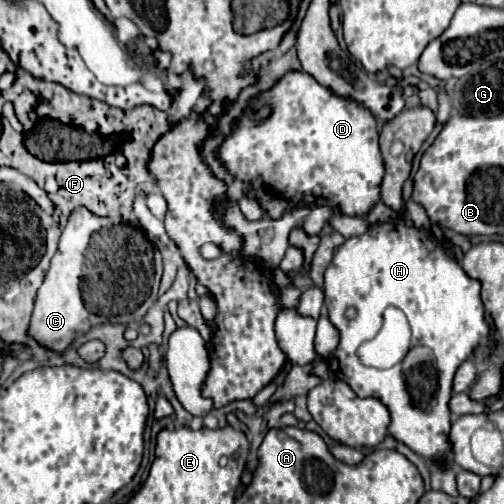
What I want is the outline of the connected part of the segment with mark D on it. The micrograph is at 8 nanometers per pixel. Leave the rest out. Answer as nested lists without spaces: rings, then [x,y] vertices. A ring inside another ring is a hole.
[[[304,70],[286,72],[270,90],[248,100],[236,126],[220,144],[218,160],[234,178],[250,186],[252,196],[272,220],[282,218],[290,206],[308,204],[336,206],[346,216],[366,216],[380,200],[384,162],[378,148],[374,114],[352,98],[336,96]]]

